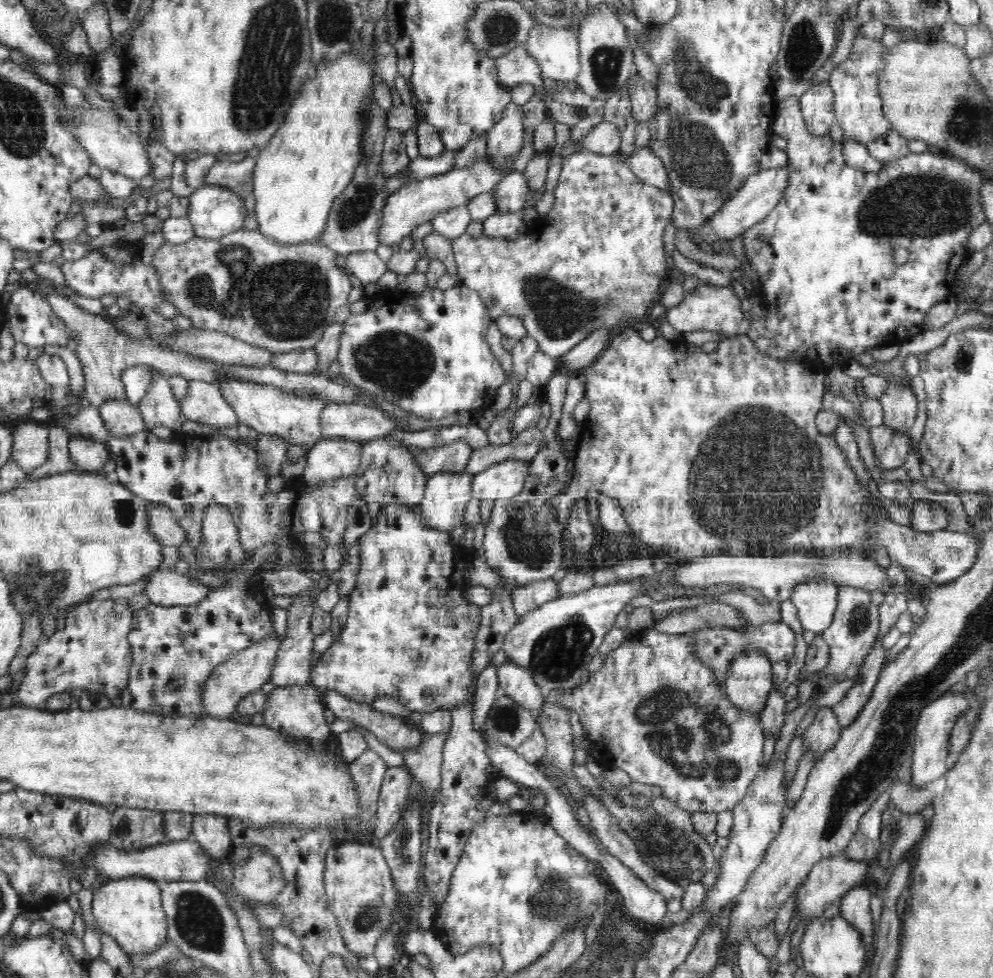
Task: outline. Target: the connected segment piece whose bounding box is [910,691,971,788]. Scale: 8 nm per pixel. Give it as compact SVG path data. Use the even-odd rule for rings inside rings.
M948 691L942 694L938 700L930 702L928 706L922 708L916 724L916 738L910 760L911 785L914 788L921 788L927 782L946 774L950 732L952 732L952 727L960 714L970 706L970 701L971 699L964 697L962 693Z

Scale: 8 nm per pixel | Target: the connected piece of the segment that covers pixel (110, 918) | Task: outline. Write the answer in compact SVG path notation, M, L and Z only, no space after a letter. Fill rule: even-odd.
M140 876L104 880L93 892L91 909L102 933L112 936L128 956L158 950L167 936L167 918L156 881Z

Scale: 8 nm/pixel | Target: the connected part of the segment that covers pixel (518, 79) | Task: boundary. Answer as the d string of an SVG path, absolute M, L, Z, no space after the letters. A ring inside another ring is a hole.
M518 46L508 54L495 60L498 81L503 88L512 91L518 84L530 83L534 86L535 96L546 102L548 100L544 91L543 77L540 64L531 56L525 46Z

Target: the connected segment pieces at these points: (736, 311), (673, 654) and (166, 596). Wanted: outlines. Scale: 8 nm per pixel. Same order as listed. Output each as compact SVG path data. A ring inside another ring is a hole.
M699 284L691 293L685 292L684 299L677 306L667 309L664 317L681 334L691 331L709 331L730 338L748 335L751 322L744 318L742 312L740 299L732 286Z
M648 630L646 634L635 641L625 641L617 649L610 651L603 657L602 668L592 673L584 682L571 690L568 706L569 710L576 712L579 716L579 722L583 728L588 730L588 739L590 740L594 753L596 753L609 766L624 770L630 777L631 782L640 782L647 785L654 784L663 790L666 798L676 802L683 810L692 814L695 812L717 813L730 811L737 806L742 798L745 797L750 784L761 769L762 746L764 744L764 732L762 732L762 723L759 715L737 709L730 703L726 697L722 686L718 685L715 673L707 668L696 655L692 646L692 635L690 633L682 634L660 634L656 631Z
M163 566L145 581L147 584L143 593L151 603L162 607L199 604L211 592L204 584L191 580L187 575L180 575L175 570L164 569Z

